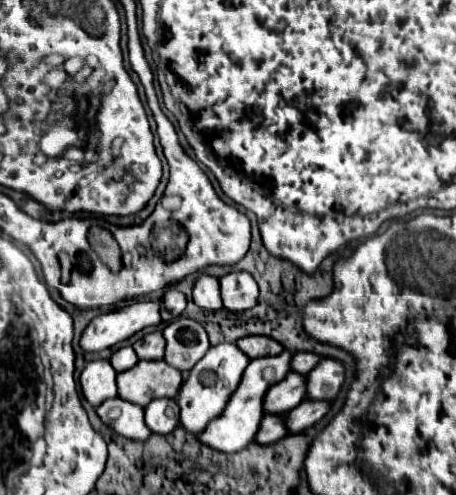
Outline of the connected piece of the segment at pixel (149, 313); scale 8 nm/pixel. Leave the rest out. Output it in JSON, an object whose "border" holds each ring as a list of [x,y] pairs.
{"border":[[[137,301],[129,307],[97,315],[81,335],[83,351],[103,351],[135,335],[145,327],[155,327],[161,323],[159,303]]]}

